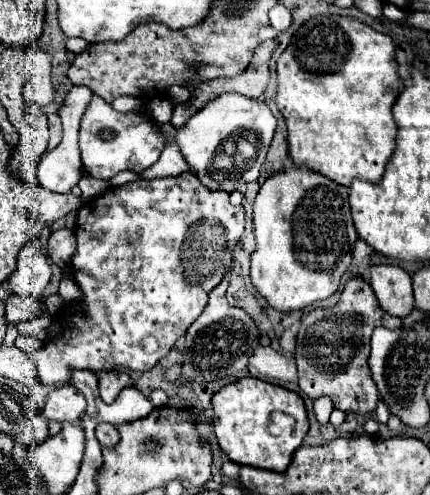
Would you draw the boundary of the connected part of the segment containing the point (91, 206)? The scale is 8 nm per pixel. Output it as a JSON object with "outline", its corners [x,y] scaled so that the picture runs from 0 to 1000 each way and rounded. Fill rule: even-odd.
{"outline":[[[433,345],[419,349],[409,358],[381,358],[381,362],[353,362],[353,366],[307,366],[293,370],[284,378],[260,378],[251,386],[242,386],[242,394],[233,394],[233,402],[205,402],[186,422],[181,422],[181,446],[177,446],[177,511],[167,519],[167,560],[181,572],[186,588],[191,588],[191,604],[181,612],[153,612],[135,624],[130,653],[140,661],[140,673],[130,685],[116,685],[112,693],[102,693],[79,717],[74,725],[88,737],[93,762],[102,778],[153,778],[163,770],[167,749],[177,745],[209,745],[209,749],[260,749],[265,745],[302,745],[302,749],[344,749],[353,745],[377,721],[391,717],[391,709],[405,701],[405,693],[433,673],[433,665],[442,661],[442,653],[451,653],[451,644],[470,632],[479,608],[484,608],[484,592],[512,572],[512,547],[493,547],[493,556],[484,556],[484,564],[465,564],[465,572],[437,572],[437,564],[428,564],[428,523],[419,523],[419,507],[428,507],[428,483],[437,483],[437,467],[447,467],[447,459],[456,459],[456,451],[512,451],[512,459],[521,459],[521,491],[530,491],[530,483],[558,483],[567,471],[567,418],[544,418],[535,410],[535,390],[526,386],[484,386],[451,349]]]}

